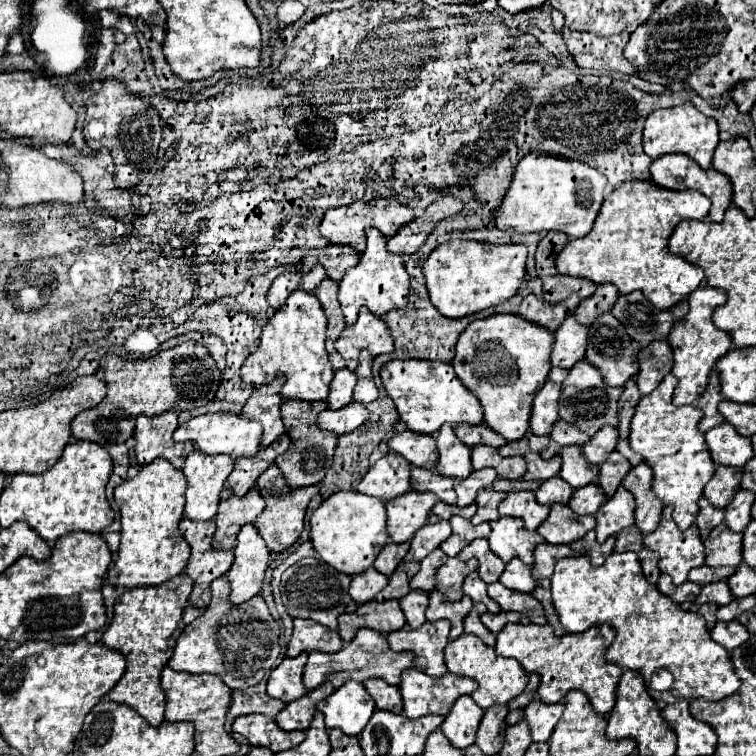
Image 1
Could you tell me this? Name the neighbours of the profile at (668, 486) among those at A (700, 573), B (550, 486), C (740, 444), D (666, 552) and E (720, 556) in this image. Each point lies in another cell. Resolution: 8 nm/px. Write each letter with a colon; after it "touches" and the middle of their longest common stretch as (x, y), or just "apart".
A: apart
B: apart
C: touches (708, 450)
D: touches (674, 521)
E: apart

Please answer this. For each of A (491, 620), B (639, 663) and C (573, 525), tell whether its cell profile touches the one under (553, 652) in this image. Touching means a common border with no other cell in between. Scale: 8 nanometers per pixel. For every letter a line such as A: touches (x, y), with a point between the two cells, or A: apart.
A: touches (505, 624)
B: touches (607, 646)
C: apart

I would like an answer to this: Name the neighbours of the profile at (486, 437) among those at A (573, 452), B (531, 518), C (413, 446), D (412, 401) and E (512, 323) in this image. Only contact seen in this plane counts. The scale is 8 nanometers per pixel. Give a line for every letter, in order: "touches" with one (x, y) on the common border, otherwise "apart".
A: apart
B: apart
C: apart
D: touches (467, 423)
E: touches (495, 431)

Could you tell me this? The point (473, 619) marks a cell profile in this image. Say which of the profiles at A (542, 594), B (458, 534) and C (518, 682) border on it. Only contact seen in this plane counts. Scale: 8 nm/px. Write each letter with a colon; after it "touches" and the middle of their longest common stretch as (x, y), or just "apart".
A: apart
B: apart
C: touches (479, 639)

